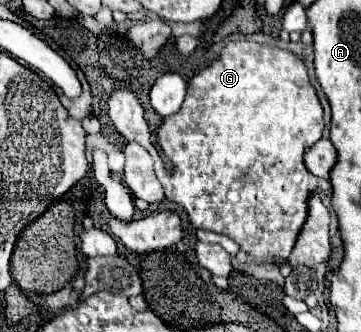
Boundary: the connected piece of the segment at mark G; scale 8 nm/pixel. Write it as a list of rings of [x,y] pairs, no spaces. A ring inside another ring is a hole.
[[[231,41],[221,51],[217,61],[213,61],[207,69],[203,69],[201,73],[197,73],[189,81],[187,97],[185,97],[185,103],[183,103],[181,111],[167,117],[167,119],[163,119],[163,125],[157,133],[159,147],[163,149],[163,155],[173,163],[173,169],[171,169],[169,175],[159,175],[159,181],[165,189],[165,199],[169,199],[169,201],[177,203],[179,207],[183,207],[183,211],[187,213],[187,219],[193,227],[223,233],[223,235],[235,239],[241,245],[241,249],[245,253],[253,255],[253,257],[259,257],[259,259],[267,259],[267,257],[287,259],[293,245],[295,245],[295,239],[297,239],[297,235],[299,235],[299,231],[305,223],[309,195],[313,191],[331,191],[331,183],[327,179],[319,179],[319,177],[307,173],[307,169],[303,165],[305,149],[315,145],[321,139],[321,133],[323,133],[323,107],[319,103],[315,87],[309,81],[303,57],[299,57],[291,51],[285,51],[285,49],[275,49],[271,45],[261,45],[261,43],[253,43],[253,41]]]

